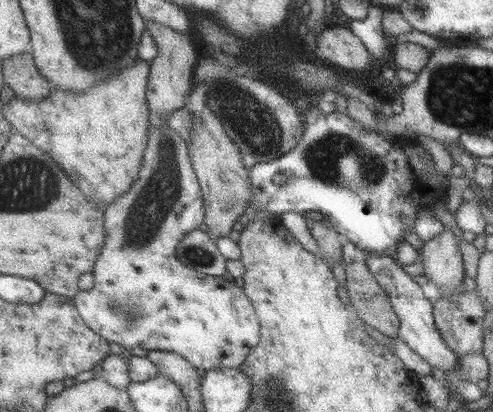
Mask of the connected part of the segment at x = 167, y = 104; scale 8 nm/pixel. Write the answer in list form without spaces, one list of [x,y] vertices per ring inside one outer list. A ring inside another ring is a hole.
[[[149,20],[144,21],[146,29],[151,32],[158,47],[157,55],[149,62],[150,70],[146,83],[146,102],[149,107],[150,127],[168,126],[168,115],[172,115],[176,109],[186,107],[186,99],[194,88],[192,73],[196,66],[197,51],[195,44],[191,42],[189,35],[184,35]]]

